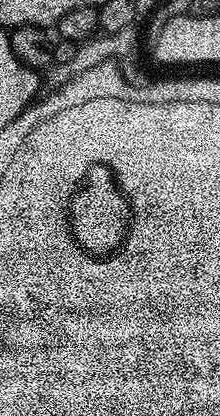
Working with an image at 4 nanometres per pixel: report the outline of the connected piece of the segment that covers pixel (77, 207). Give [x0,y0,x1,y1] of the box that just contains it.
[73,171,137,263]

